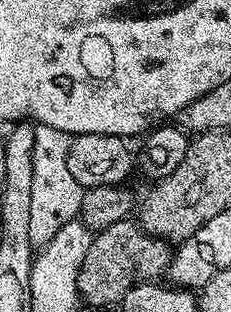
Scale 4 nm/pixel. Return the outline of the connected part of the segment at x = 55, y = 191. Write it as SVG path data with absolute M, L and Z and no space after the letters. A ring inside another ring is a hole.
M37 123L34 134L33 183L30 184L29 235L33 247L45 246L60 228L79 217L85 187L70 173L69 148L73 137L61 129Z

